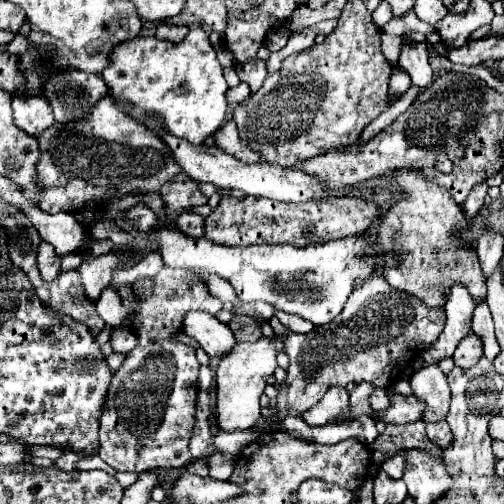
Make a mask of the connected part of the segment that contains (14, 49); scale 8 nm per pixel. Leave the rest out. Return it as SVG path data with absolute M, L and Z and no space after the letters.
M16 34L14 39L7 44L7 50L11 54L22 54L28 49L28 40L20 34Z

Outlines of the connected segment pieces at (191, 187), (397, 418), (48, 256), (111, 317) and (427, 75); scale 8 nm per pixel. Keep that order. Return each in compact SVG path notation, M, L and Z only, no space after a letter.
M186 180L186 182L168 182L164 188L160 188L160 198L164 204L164 216L178 216L188 208L202 206L208 202L208 198L198 188L198 182Z
M388 392L390 400L392 400L392 408L388 412L378 412L378 416L388 424L404 424L404 422L418 422L418 420L424 420L424 404L422 400L414 398L414 396L408 396L408 398L402 398L398 394L392 394Z
M42 242L38 246L38 252L36 252L36 260L38 260L38 270L40 270L40 276L42 280L46 282L52 282L58 274L60 274L60 258L54 254L54 248L52 244L48 242Z
M112 286L105 288L100 300L96 302L96 310L108 326L112 326L112 328L120 326L120 308L122 308L122 302L120 302L118 290L114 290Z
M402 42L402 54L400 54L400 66L410 74L412 86L426 88L432 84L432 68L428 64L428 46L424 42L420 44L408 44Z

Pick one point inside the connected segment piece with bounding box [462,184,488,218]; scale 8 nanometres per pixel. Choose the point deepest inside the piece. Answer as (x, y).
(475, 201)

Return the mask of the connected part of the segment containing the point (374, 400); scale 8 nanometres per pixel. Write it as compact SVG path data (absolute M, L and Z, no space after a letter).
M376 390L372 396L370 396L370 404L372 404L372 410L384 410L384 408L390 408L390 400L386 396L386 390Z

